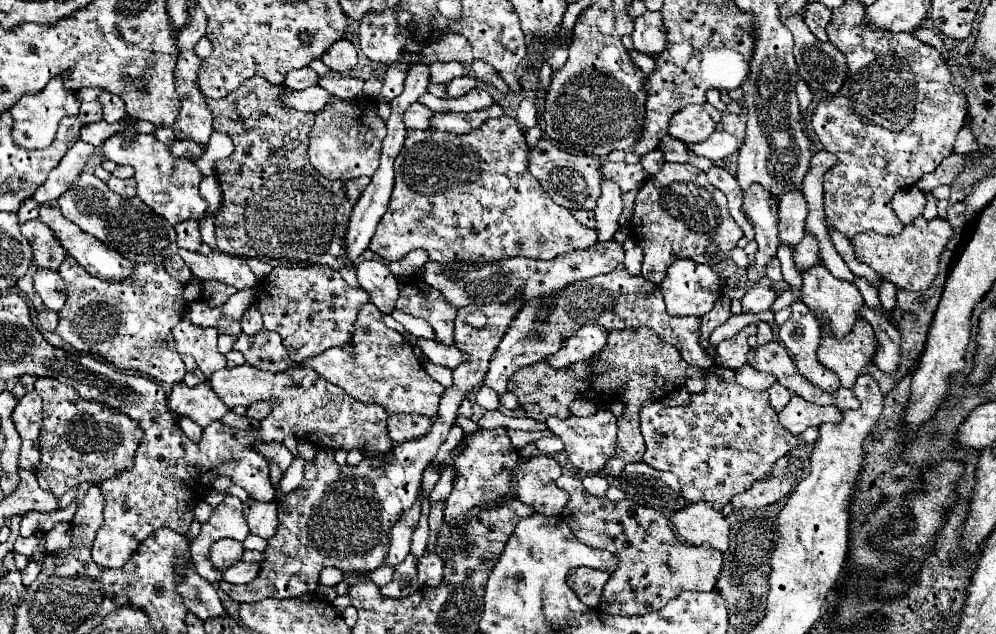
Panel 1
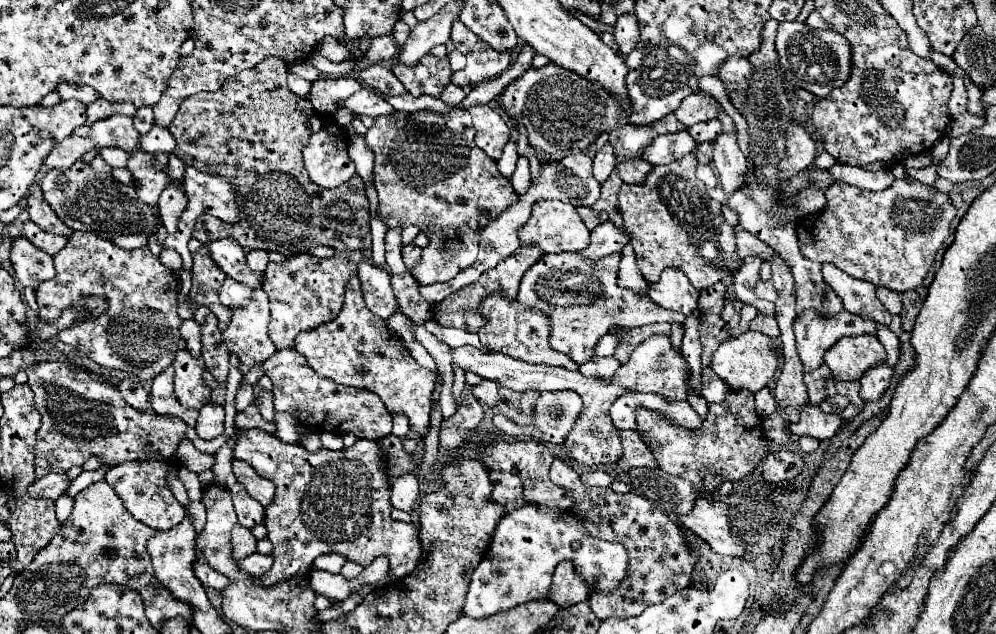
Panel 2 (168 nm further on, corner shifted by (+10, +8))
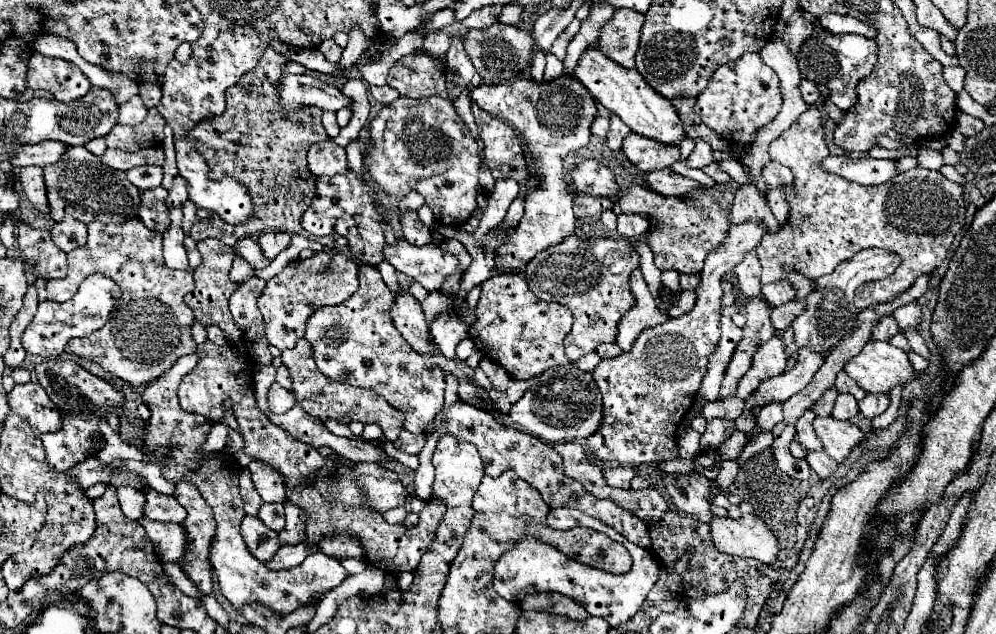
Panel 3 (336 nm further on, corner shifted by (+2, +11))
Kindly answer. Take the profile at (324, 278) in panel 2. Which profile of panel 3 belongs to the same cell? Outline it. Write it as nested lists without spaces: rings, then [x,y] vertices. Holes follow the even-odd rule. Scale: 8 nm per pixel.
[[[317,252],[309,260],[287,264],[275,278],[267,282],[259,298],[259,310],[265,318],[267,342],[279,350],[293,348],[305,336],[307,318],[323,306],[337,306],[357,290],[357,262],[339,252]]]

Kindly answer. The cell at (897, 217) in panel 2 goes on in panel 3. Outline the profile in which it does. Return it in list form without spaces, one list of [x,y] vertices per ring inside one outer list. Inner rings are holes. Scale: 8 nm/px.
[[[809,108],[803,112],[789,130],[785,130],[779,138],[775,138],[769,146],[771,160],[785,164],[793,172],[793,184],[787,184],[783,188],[785,200],[789,202],[789,222],[779,228],[777,232],[769,232],[761,244],[757,246],[757,256],[763,268],[761,282],[779,282],[781,280],[781,266],[791,266],[797,272],[805,274],[807,278],[819,278],[837,268],[839,262],[845,262],[853,258],[857,252],[865,248],[885,248],[901,258],[901,264],[897,270],[877,282],[869,282],[861,286],[855,294],[855,306],[863,310],[865,306],[879,304],[881,300],[893,300],[893,296],[899,296],[905,292],[905,288],[913,286],[913,280],[921,276],[921,272],[933,272],[947,256],[947,250],[955,238],[955,234],[965,224],[965,200],[963,200],[963,188],[955,182],[949,182],[945,176],[941,176],[937,170],[925,170],[925,168],[913,168],[903,174],[897,174],[887,184],[879,186],[859,186],[853,182],[847,182],[835,174],[827,174],[821,170],[821,160],[827,158],[829,148],[823,138],[823,126],[821,126],[821,112],[817,108]]]

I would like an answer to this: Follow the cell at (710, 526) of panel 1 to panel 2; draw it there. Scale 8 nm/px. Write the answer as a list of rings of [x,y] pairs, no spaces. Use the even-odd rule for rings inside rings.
[[[703,497],[698,498],[693,510],[679,516],[679,520],[683,526],[705,539],[715,553],[729,557],[747,555],[743,539],[733,531],[733,525],[729,523],[729,507],[723,501],[710,502]]]

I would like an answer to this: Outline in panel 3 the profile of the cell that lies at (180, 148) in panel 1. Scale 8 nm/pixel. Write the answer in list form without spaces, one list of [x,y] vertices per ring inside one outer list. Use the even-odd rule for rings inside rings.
[[[151,108],[145,122],[139,126],[125,126],[125,124],[115,124],[113,132],[109,132],[109,136],[105,136],[107,140],[107,148],[119,148],[119,150],[127,150],[127,152],[137,152],[143,148],[151,148],[151,146],[161,146],[165,134],[167,122],[165,118]]]

